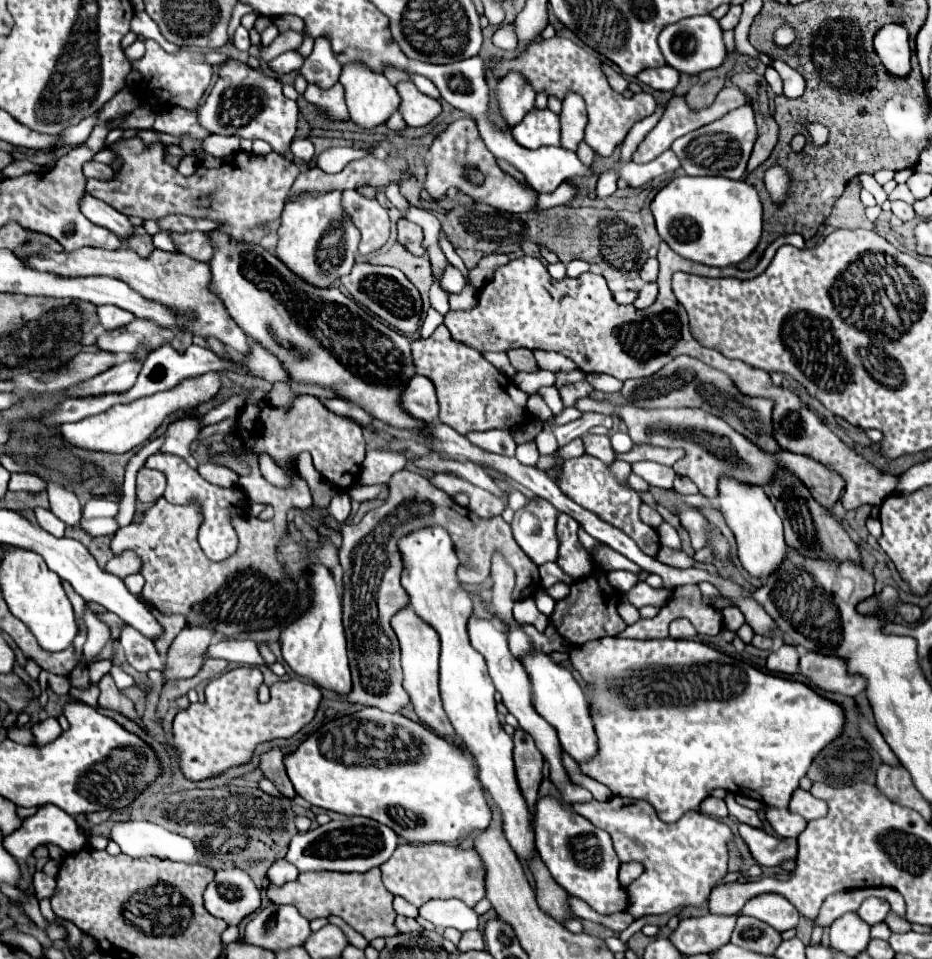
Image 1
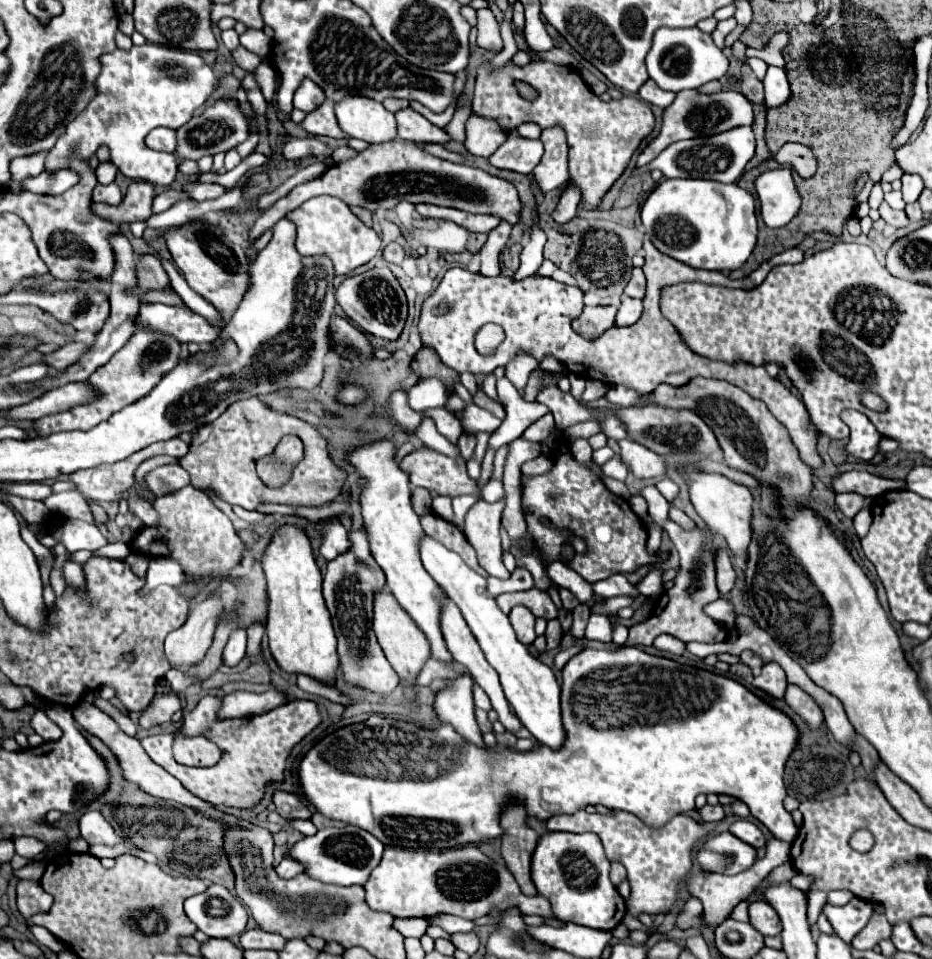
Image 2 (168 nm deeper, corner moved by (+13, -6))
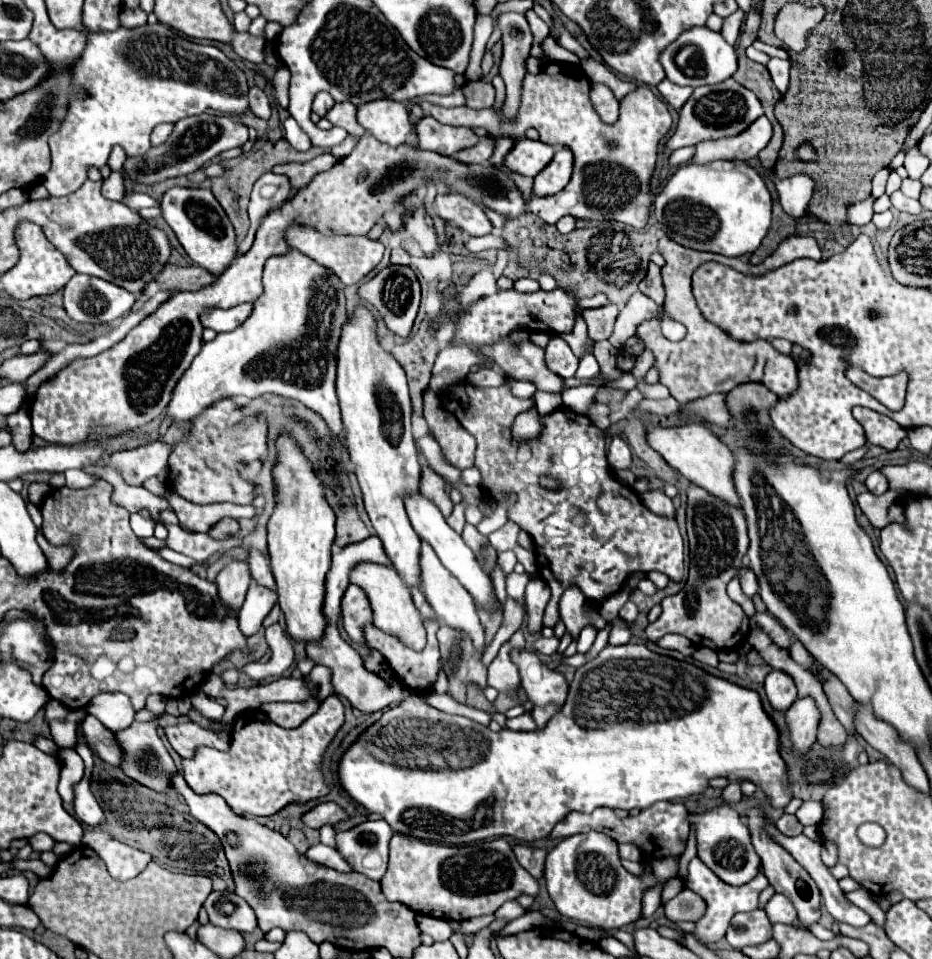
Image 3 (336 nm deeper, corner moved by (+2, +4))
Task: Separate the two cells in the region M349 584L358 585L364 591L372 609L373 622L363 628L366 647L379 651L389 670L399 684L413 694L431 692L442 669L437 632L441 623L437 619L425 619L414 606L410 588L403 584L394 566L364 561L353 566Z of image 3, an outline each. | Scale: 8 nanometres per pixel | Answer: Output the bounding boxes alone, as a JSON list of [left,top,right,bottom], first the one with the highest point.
[[349,561,427,651],[363,619,442,694]]

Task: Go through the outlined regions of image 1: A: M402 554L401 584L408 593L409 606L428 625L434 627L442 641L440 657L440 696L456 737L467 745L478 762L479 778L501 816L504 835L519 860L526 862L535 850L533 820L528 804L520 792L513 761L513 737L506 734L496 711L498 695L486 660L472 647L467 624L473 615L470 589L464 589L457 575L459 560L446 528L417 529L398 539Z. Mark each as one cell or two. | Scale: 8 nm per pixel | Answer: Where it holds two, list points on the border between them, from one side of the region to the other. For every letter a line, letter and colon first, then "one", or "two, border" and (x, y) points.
A: one

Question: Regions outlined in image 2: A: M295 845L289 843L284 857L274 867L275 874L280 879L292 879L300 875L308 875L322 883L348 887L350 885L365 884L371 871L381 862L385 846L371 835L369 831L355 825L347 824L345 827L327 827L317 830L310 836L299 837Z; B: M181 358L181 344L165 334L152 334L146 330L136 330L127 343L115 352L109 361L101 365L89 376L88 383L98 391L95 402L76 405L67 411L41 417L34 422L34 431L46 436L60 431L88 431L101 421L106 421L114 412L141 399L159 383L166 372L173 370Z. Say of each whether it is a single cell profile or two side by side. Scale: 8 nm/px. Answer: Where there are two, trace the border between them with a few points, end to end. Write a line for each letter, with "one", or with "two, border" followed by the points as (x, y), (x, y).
A: two, border (285, 858), (293, 858), (299, 862), (303, 868), (303, 874)
B: one

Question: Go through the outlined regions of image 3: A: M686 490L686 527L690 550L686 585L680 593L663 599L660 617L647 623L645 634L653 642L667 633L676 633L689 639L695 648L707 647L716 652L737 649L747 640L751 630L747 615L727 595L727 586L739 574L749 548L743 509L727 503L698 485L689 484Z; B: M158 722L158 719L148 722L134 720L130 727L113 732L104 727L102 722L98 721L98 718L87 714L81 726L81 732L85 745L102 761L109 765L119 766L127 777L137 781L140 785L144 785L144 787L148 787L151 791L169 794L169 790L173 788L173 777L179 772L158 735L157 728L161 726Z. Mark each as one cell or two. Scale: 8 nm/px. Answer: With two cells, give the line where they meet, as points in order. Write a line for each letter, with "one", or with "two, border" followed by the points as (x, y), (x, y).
A: one
B: two, border (113, 732), (112, 735), (121, 754), (119, 765)

